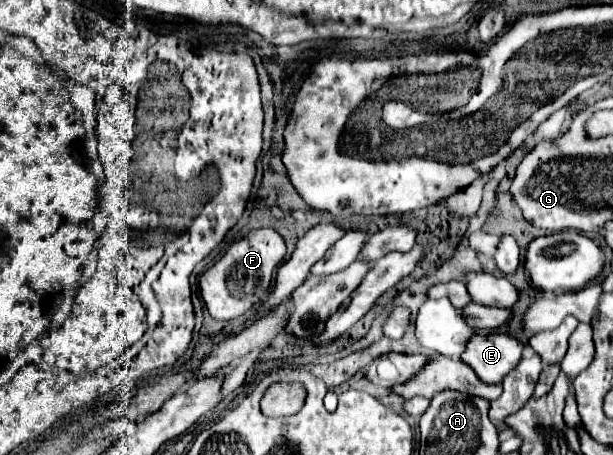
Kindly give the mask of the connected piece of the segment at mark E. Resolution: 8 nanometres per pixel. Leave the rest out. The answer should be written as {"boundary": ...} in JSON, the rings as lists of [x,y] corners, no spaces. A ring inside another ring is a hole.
{"boundary":[[[477,332],[469,340],[465,354],[461,354],[461,360],[465,360],[483,382],[501,384],[519,364],[521,352],[523,344],[511,334]]]}

